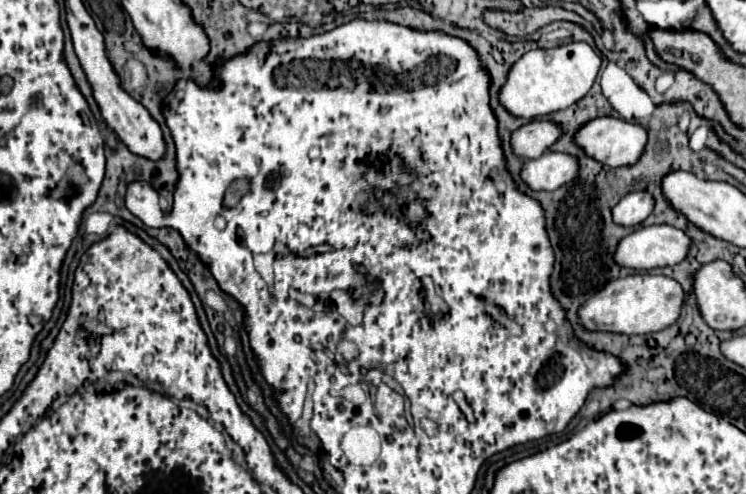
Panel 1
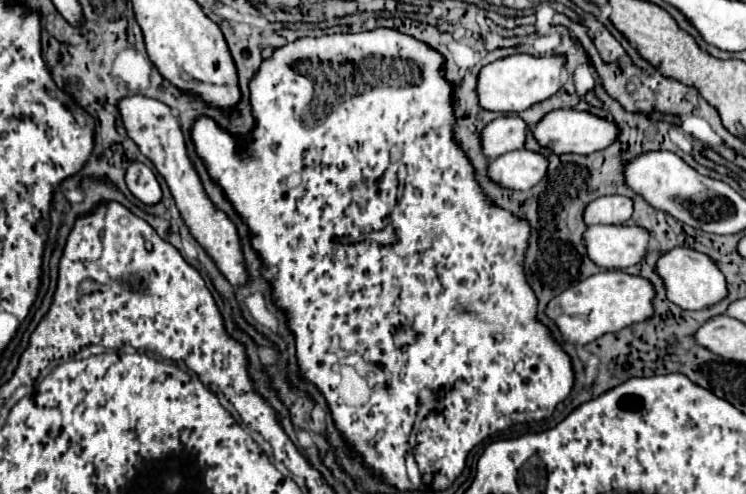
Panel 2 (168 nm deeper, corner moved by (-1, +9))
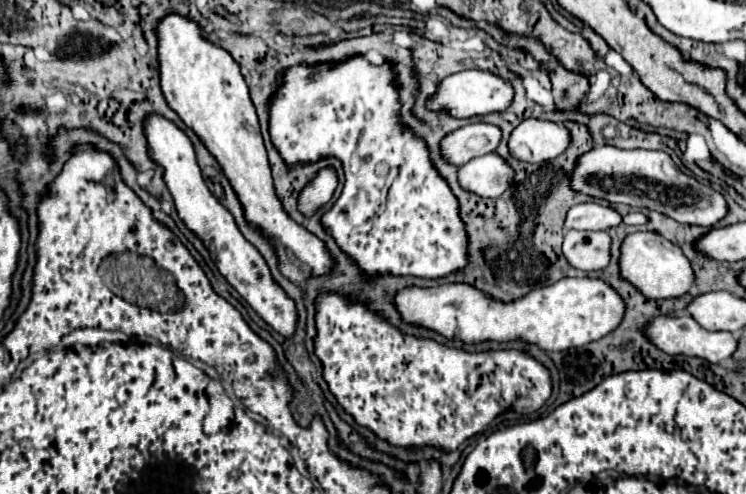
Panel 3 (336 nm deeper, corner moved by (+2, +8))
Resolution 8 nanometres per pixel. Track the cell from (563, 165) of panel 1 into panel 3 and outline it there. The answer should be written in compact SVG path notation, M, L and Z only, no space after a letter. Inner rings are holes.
M496 153L476 157L458 171L460 185L480 197L500 197L514 183L514 169Z

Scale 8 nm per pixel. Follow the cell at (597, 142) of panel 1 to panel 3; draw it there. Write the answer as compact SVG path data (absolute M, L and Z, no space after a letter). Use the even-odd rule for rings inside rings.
M526 119L510 135L510 153L528 163L556 159L570 147L570 131L554 121Z

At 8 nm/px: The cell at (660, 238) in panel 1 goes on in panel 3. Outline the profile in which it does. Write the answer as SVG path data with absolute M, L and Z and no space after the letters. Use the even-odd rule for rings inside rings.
M568 231L562 243L568 263L582 271L602 271L610 263L612 237L608 231Z

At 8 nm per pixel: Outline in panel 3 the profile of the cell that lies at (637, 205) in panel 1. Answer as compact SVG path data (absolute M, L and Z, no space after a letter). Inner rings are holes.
M580 203L574 205L566 215L566 229L592 229L592 231L608 231L622 223L622 217L616 209L600 203Z

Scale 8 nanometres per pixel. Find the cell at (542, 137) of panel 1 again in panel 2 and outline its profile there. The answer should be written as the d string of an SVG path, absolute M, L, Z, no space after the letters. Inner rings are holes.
M499 116L481 130L481 150L485 158L497 158L511 150L521 150L525 142L525 122L517 116Z

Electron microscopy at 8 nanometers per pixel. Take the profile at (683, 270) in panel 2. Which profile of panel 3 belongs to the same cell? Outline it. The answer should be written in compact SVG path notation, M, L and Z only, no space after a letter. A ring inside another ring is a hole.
M632 233L622 243L620 273L636 289L650 299L678 299L684 297L696 283L694 269L682 249L658 233Z

